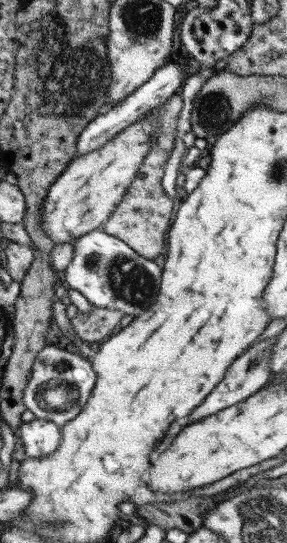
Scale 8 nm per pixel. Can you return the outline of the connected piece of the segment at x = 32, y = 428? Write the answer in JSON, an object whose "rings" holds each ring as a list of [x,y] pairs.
{"rings":[[[38,419],[22,422],[18,433],[25,457],[44,457],[52,453],[58,447],[61,438],[55,423]]]}

